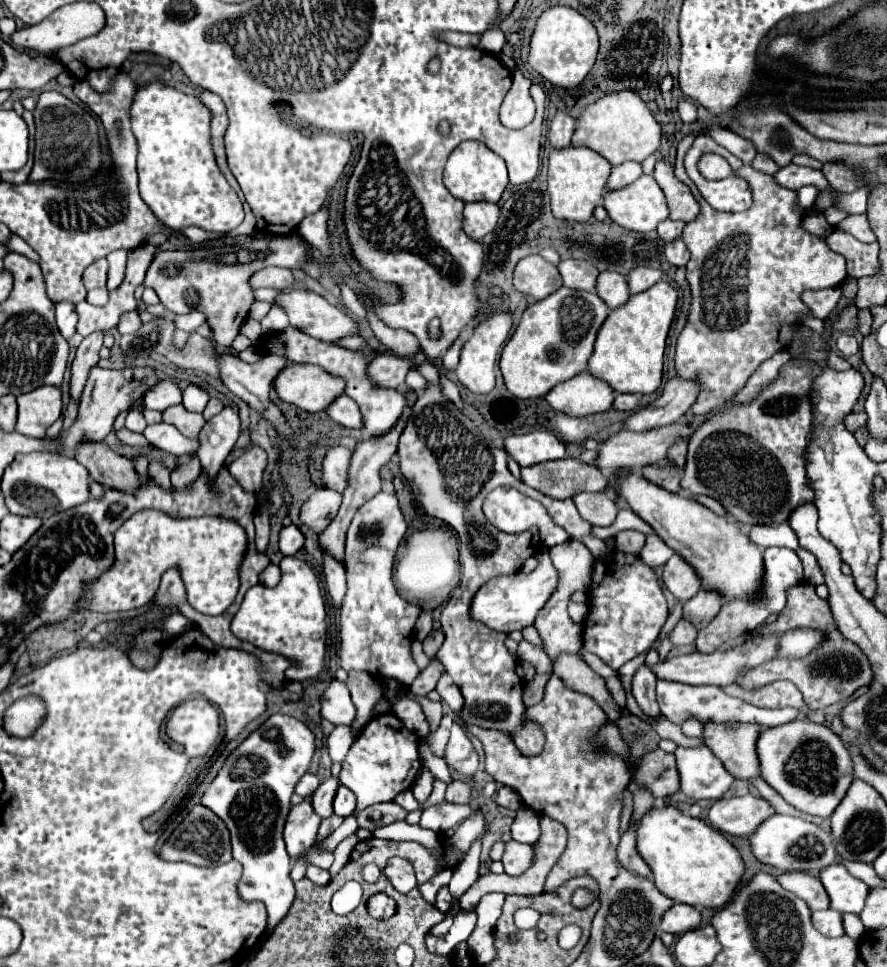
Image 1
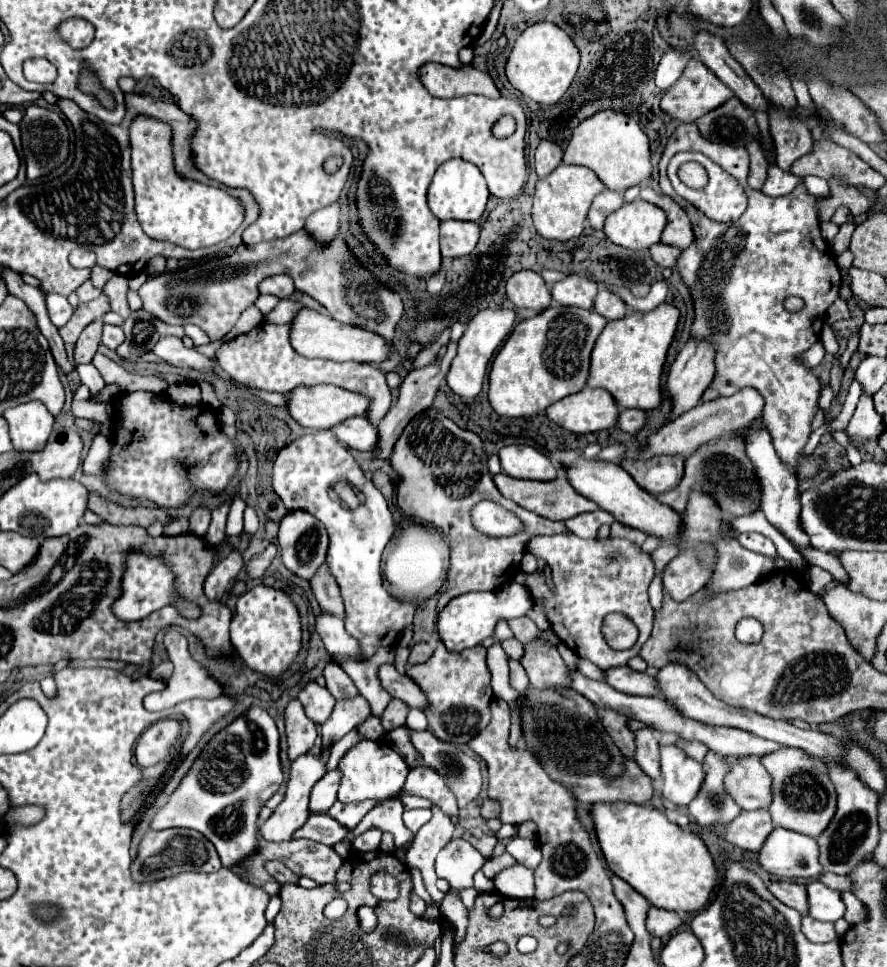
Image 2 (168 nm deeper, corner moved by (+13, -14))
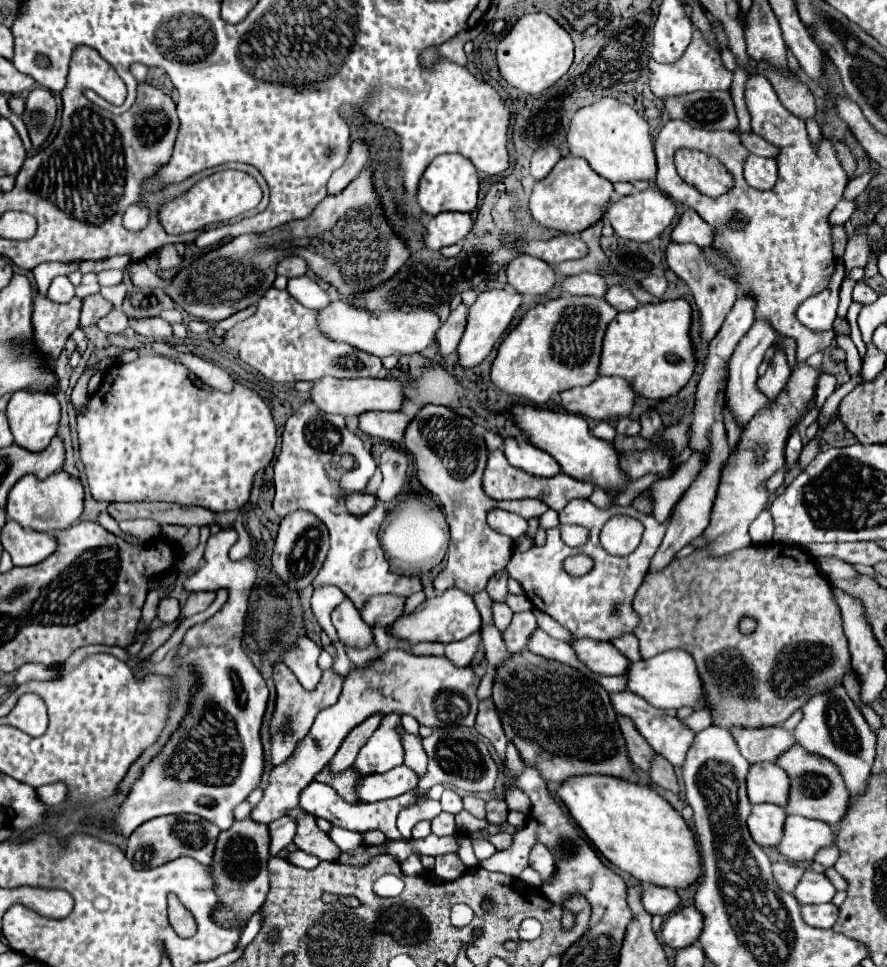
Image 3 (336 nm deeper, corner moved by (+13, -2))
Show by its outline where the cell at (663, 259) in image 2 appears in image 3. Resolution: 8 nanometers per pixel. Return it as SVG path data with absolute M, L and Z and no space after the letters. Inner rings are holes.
M670 241L668 247L666 247L666 261L668 261L668 267L680 277L686 281L686 285L690 287L692 295L694 295L694 303L700 311L700 323L702 323L702 329L700 329L700 337L710 343L716 335L716 331L720 331L728 311L734 307L736 299L738 299L738 287L734 283L732 277L724 277L720 275L714 267L710 267L702 255L702 249L692 245L692 243L674 243Z

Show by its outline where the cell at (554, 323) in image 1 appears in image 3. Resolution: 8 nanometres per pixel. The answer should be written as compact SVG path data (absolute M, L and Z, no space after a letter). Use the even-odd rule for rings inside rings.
M558 297L550 299L546 303L536 305L530 309L522 321L508 333L508 337L498 347L498 355L492 363L490 379L492 383L518 399L530 401L534 405L544 405L550 401L552 395L558 395L570 387L576 385L590 385L598 377L598 365L600 365L600 349L602 349L602 337L608 327L608 323L616 317L616 309L606 303L606 299L600 297Z

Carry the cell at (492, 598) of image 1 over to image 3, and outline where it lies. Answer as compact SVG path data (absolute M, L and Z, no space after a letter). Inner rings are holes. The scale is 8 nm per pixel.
M446 589L444 593L420 603L414 613L398 617L392 623L390 631L396 633L396 637L400 637L400 639L410 641L410 645L412 645L418 641L440 641L440 643L460 641L472 633L478 633L480 627L482 627L482 619L480 619L478 607L474 603L474 597L462 589Z

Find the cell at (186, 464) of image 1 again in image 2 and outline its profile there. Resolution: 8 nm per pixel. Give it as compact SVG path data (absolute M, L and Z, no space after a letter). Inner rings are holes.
M182 517L182 519L174 519L170 525L164 527L164 533L166 535L182 535L182 533L188 533L188 521Z

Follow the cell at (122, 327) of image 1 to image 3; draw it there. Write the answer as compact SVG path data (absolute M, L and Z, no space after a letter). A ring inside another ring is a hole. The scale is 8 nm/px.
M112 309L98 323L98 329L104 333L122 333L126 327L128 327L128 317L120 309Z

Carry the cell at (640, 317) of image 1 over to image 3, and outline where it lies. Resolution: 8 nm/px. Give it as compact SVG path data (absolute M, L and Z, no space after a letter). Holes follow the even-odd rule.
M684 299L658 301L618 313L606 329L598 373L626 379L640 397L650 401L660 401L678 393L692 377L696 365L688 337L690 317L692 309Z

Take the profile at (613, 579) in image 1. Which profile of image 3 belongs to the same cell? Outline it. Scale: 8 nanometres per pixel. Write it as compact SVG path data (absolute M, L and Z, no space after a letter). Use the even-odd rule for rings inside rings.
M574 499L560 511L560 525L566 525L566 523L580 525L590 531L588 541L582 547L568 547L560 537L560 529L552 529L552 535L546 537L546 545L541 547L534 545L523 553L514 552L508 563L508 569L506 569L508 575L522 585L526 597L534 603L534 607L538 607L540 611L546 611L552 619L556 619L566 629L570 629L580 639L612 641L626 633L634 633L634 629L640 623L640 617L632 609L632 599L634 599L640 583L644 581L644 575L648 573L652 555L656 555L666 527L660 525L650 515L640 515L632 507L612 505L608 511L602 511L602 509L594 507L588 499ZM614 515L630 515L630 517L636 517L642 521L644 535L638 545L638 553L630 553L626 557L612 557L610 553L606 553L602 549L600 529ZM576 553L584 553L594 561L592 571L582 577L572 577L572 575L564 573L564 569L562 569L562 561L568 555L576 555ZM616 605L620 609L618 613L614 613Z

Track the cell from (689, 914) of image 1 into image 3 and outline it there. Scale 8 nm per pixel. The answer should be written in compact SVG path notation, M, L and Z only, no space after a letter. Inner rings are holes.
M646 885L644 893L642 893L642 905L650 915L666 917L680 907L680 897L674 889Z

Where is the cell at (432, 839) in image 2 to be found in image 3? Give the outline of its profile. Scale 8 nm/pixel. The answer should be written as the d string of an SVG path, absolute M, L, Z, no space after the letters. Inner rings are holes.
M440 813L432 821L432 833L434 835L454 835L456 825L454 825L454 815L452 813Z

